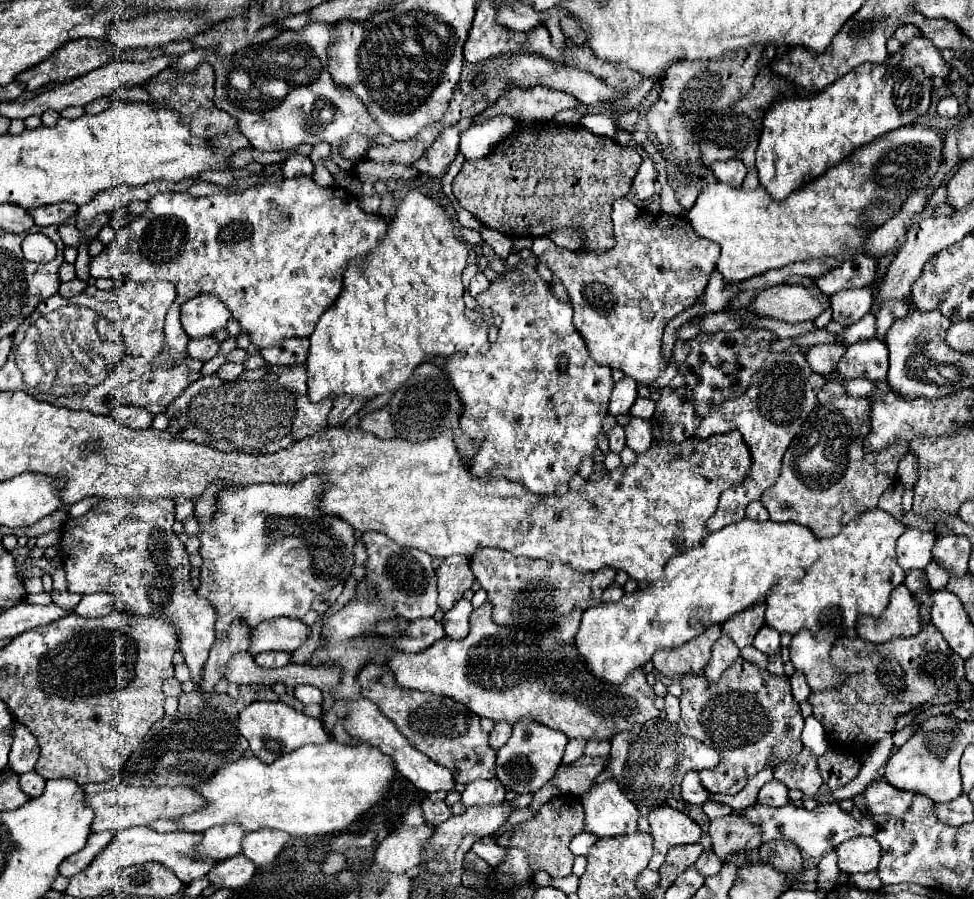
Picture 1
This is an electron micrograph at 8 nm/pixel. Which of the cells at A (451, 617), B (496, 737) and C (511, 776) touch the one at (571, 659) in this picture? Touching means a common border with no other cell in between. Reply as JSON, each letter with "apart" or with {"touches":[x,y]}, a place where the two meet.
{"A":{"touches":[468,630]},"B":{"touches":[505,721]},"C":{"touches":[545,725]}}

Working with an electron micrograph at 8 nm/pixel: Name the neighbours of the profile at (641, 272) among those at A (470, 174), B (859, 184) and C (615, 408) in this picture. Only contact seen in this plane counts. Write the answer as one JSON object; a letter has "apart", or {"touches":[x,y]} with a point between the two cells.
{"A":{"touches":[612,230]},"B":{"touches":[704,237]},"C":{"touches":[631,379]}}

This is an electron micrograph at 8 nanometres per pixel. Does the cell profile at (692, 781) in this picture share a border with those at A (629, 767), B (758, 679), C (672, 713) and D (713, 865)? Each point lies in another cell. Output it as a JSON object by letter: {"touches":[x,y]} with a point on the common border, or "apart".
{"A":{"touches":[680,787]},"B":{"touches":[701,783]},"C":"apart","D":"apart"}

